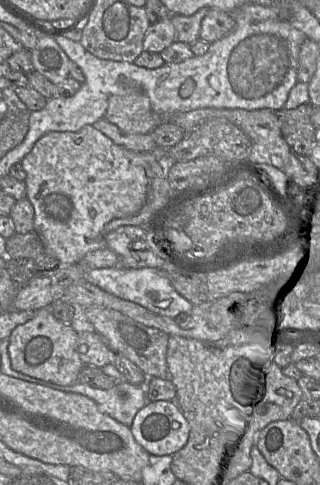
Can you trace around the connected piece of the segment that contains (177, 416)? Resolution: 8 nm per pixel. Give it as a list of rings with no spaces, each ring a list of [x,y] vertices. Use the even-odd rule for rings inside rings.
[[[175,401],[148,402],[129,427],[135,441],[150,455],[173,455],[189,437],[189,424]]]

